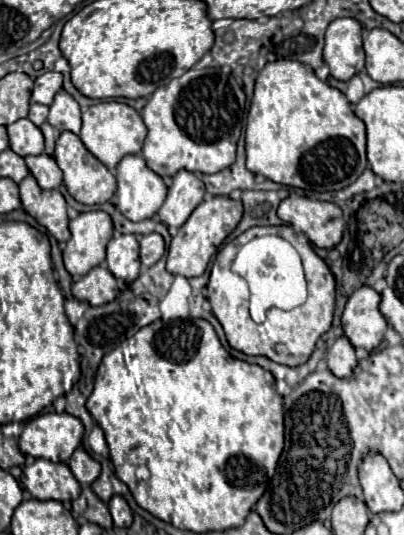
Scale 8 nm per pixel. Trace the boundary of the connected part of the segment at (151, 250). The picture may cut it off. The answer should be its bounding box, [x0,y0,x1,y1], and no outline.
[139,234,165,266]

